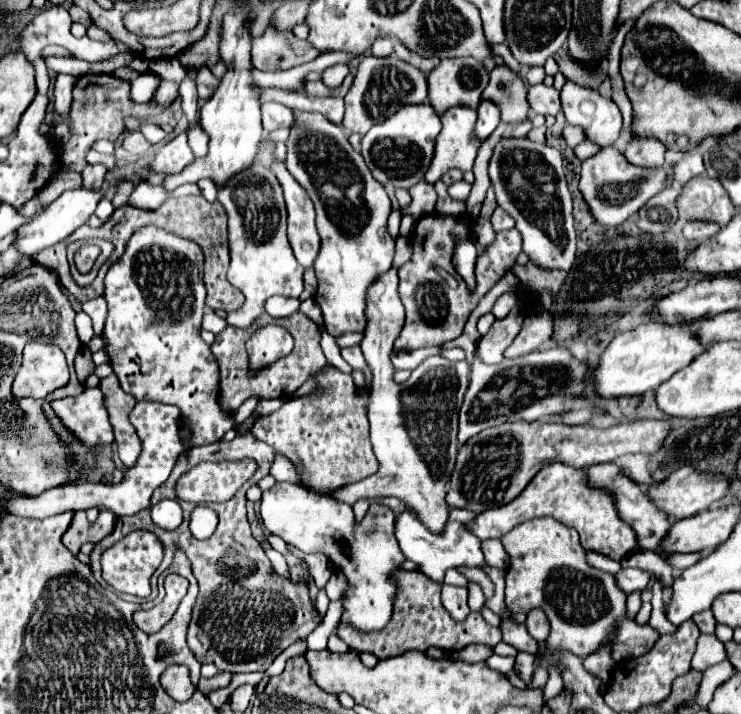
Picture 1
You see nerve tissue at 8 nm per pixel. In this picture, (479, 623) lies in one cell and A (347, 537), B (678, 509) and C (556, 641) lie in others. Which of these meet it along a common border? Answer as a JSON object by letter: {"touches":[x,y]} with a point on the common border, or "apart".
{"A":{"touches":[392,610]},"B":"apart","C":"apart"}

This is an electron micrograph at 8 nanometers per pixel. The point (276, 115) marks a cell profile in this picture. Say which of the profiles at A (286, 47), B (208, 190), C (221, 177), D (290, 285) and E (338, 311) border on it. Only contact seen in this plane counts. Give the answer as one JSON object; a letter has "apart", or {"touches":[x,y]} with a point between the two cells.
{"A":"apart","B":"apart","C":{"touches":[261,119]},"D":"apart","E":{"touches":[293,120]}}

